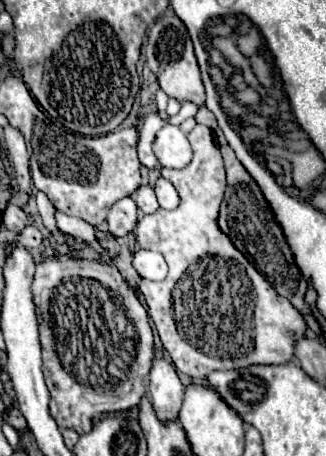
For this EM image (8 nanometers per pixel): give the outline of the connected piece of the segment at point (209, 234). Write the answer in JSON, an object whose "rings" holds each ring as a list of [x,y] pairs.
{"rings":[[[197,124],[189,132],[189,142],[193,146],[193,160],[183,170],[161,170],[161,176],[167,178],[177,192],[181,194],[181,204],[175,210],[157,210],[155,214],[147,214],[137,222],[135,236],[137,244],[147,250],[159,250],[167,264],[169,274],[161,282],[143,280],[139,284],[141,294],[147,298],[149,316],[153,318],[159,338],[169,352],[175,368],[195,380],[205,378],[213,370],[233,370],[245,366],[279,366],[287,364],[295,358],[297,340],[305,338],[307,322],[303,314],[283,296],[279,296],[273,286],[233,248],[231,240],[217,228],[219,204],[223,200],[227,180],[225,166],[219,148],[215,146],[213,132],[207,126]]]}

